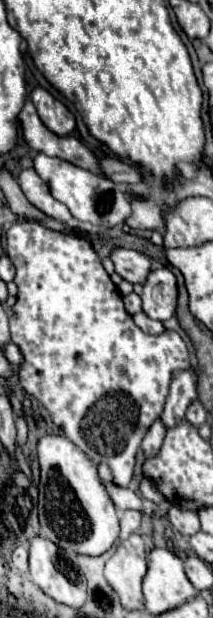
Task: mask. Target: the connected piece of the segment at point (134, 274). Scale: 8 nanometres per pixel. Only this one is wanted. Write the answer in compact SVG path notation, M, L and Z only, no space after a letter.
M114 248L110 254L110 260L114 262L116 274L120 274L124 280L136 284L144 284L148 272L150 272L150 258L142 252L130 250L130 248Z

